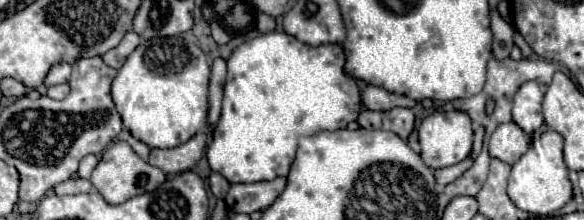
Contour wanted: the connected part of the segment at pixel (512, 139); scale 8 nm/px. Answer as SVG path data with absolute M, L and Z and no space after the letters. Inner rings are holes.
M513 121L497 127L489 139L489 155L509 165L513 165L527 151L527 147L529 143L525 133Z

